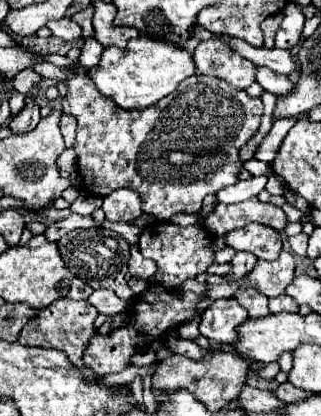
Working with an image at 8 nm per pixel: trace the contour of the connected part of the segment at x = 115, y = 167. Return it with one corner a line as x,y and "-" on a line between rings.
38,60
32,70
38,72
42,78
54,80
66,80
68,76
72,76
68,82
68,92
62,98
62,112
72,114
78,122
74,150
78,154
80,192
104,198
118,188
134,188
142,196
144,212
168,222
180,212
200,212
202,200
208,194
216,194
218,190
240,180
238,174
244,166
240,150
258,132
264,108
260,98
250,98
244,90
230,88
216,76
194,74
178,84
176,92
166,96
166,100
154,104
154,108
144,108
142,112
126,112
124,108
118,108
114,100
102,96
102,92
98,92
98,88
86,74
70,74
64,72
60,66
44,60

